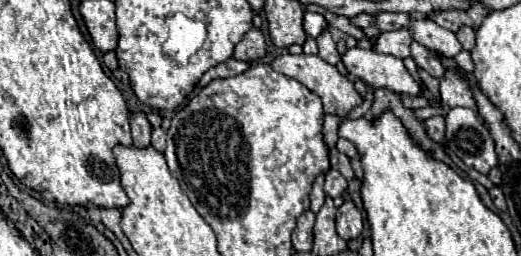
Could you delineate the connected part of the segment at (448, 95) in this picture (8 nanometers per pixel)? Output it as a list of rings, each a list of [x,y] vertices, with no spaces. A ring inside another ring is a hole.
[[[447,70],[445,76],[443,76],[443,80],[441,80],[441,102],[447,104],[449,108],[465,106],[465,108],[477,110],[467,80],[463,80],[461,76],[457,76],[451,70]]]

